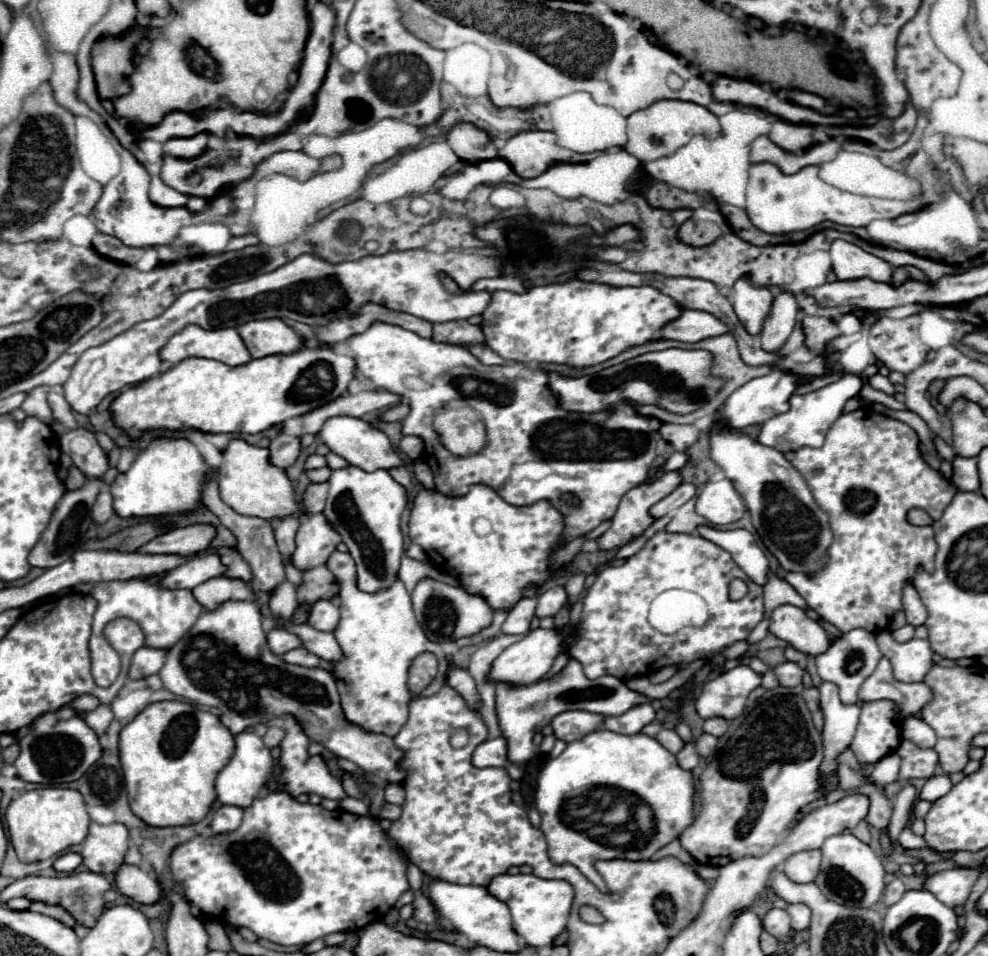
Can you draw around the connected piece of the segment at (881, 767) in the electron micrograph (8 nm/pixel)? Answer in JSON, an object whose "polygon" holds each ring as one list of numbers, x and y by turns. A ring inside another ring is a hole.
{"polygon":[[897,753,893,755,885,755,885,759,879,759,873,773,871,773,871,781,879,787,885,787,887,783,897,781,899,775,899,765,901,765,901,757]]}

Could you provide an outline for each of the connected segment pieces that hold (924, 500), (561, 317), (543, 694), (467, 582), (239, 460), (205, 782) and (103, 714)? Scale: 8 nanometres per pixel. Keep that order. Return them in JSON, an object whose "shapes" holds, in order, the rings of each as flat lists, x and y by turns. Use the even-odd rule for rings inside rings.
{"shapes":[[[861,407,851,413,843,413,829,429,823,447,801,447,793,457,793,467,807,481,815,501,829,513,833,529,833,545,829,547,829,563,815,577,803,573,785,573,785,581,807,601,821,619,833,623,839,631,853,631,853,627,865,627,865,631,881,631,889,627,889,621,903,611,903,587,913,583,917,567,933,571,933,557,937,551,933,539,933,527,913,527,907,523,907,511,913,507,925,509,933,521,941,519,945,507,953,501,957,487,945,479,939,471,931,469,919,455,917,433,891,417]],[[571,279,569,283,531,287,525,293,495,291,481,315,481,331,485,345,507,361,557,363,585,369,657,339,661,327,669,319,677,319,681,311,685,309,651,285,615,289]],[[569,659,569,663,551,679,537,681,533,685,525,687,509,687,503,683,497,683,497,697,495,697,495,709,499,717,499,729,503,737,507,739,507,759,511,763,529,763,535,757,535,745,533,735,539,733,545,725,551,723,551,719,563,711,581,709,589,713,599,715,621,715,633,705,649,701,647,697,631,691,621,679,605,675,595,681,587,679,583,675,581,665,575,659]],[[421,485,417,497,413,499,411,519,409,519,409,539,421,545,427,553,427,559,437,571,443,571,459,581,463,591,469,595,479,595,489,603,493,611,511,611,517,601,523,599,529,585,543,587,555,571,551,571,547,557,561,549,561,531,565,531,565,517,549,503,537,501,529,507,515,507,505,503,491,487,471,485,463,497,445,497,437,489,425,489],[485,519,491,525,487,535,475,533,475,521]],[[233,439,223,451,223,463,219,467,219,493,221,499,237,513,261,519,285,519,301,517,299,503,295,499,295,489,283,469,273,467,267,461,269,451,249,445,241,439]],[[161,701,145,707,119,737,119,757,131,811,151,827,177,827,199,823,215,801,215,777,233,755,233,735,209,711,195,709,183,701]],[[99,705,95,711,85,715,85,723,99,735,105,733,105,729,109,727,109,723,113,721,113,711,109,705]]]}

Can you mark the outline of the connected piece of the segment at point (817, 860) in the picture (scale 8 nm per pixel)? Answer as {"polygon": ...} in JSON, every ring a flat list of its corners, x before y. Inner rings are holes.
{"polygon":[[801,851,791,855,783,865,781,871,793,883,813,883,817,879,817,867,821,865,821,851]]}

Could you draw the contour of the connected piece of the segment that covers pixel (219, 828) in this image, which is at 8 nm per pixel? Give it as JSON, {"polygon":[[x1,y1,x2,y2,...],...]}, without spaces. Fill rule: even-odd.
{"polygon":[[221,805,211,821,211,829,215,835,225,833,225,831,235,831,241,825,243,819,243,809,241,807,231,807,231,805]]}

